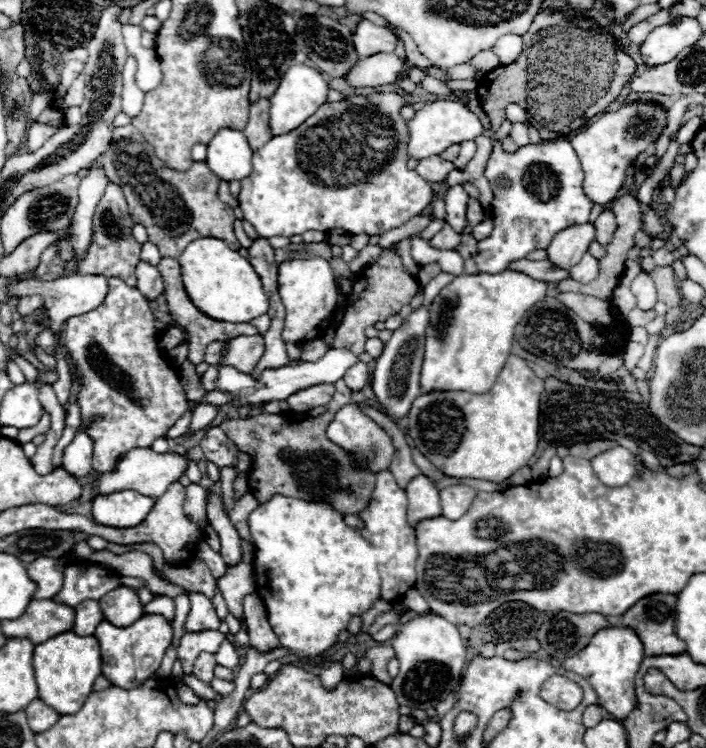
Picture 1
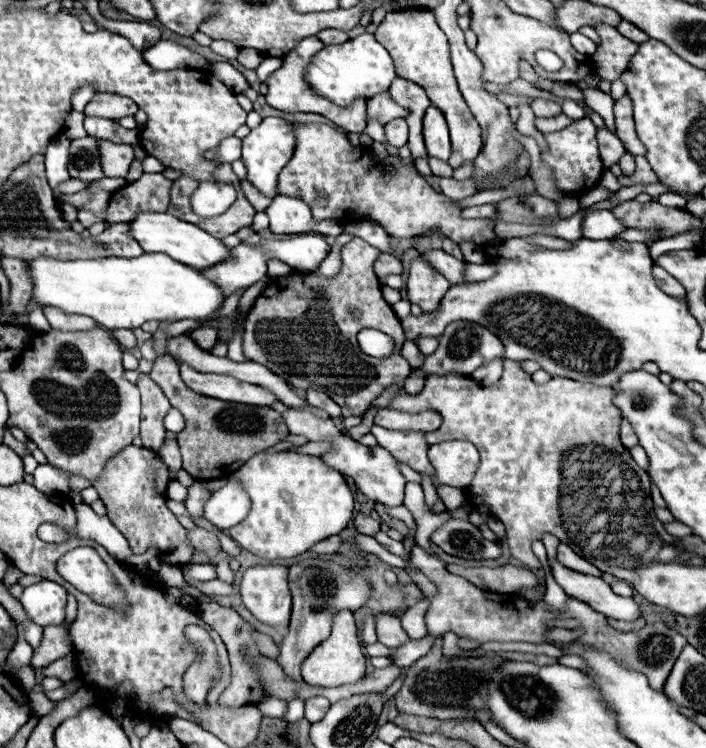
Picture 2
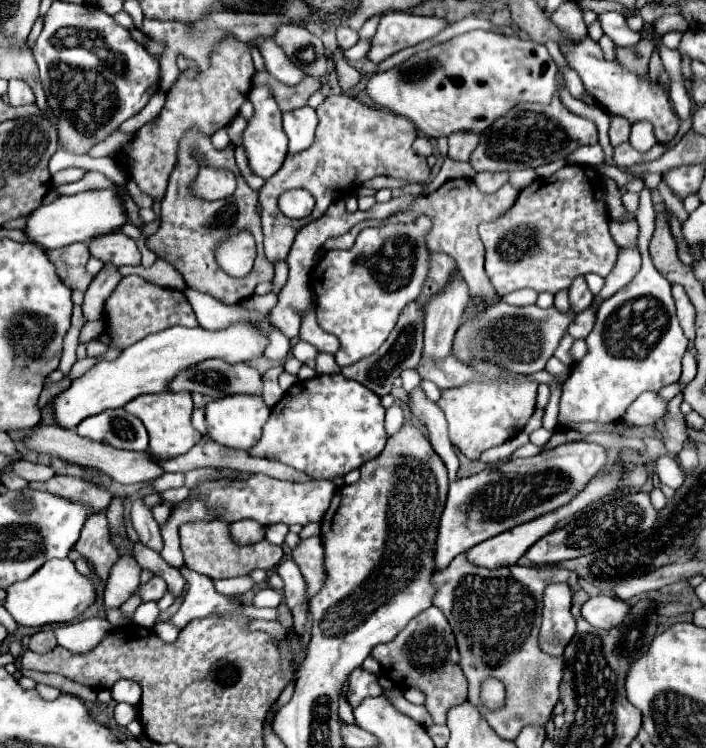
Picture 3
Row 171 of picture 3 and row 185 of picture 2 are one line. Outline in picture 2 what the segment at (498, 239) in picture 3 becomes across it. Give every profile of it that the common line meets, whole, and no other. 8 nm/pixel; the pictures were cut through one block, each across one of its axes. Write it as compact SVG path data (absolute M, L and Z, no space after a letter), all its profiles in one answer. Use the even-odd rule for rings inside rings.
M586 116L582 120L574 120L570 126L562 128L562 130L556 130L552 134L546 134L548 152L542 154L542 160L554 170L558 188L564 194L568 194L568 192L584 194L584 192L592 190L592 186L598 184L600 174L602 174L602 162L600 162L598 144L596 144L596 130L598 128Z

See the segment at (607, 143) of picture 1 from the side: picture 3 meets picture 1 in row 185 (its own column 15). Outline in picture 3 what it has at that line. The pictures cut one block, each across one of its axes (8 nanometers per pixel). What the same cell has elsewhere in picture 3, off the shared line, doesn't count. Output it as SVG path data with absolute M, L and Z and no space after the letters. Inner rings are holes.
M62 558L62 560L48 560L28 580L8 586L4 608L12 614L16 624L40 628L44 624L72 622L92 602L94 602L94 582L78 574L70 558Z

